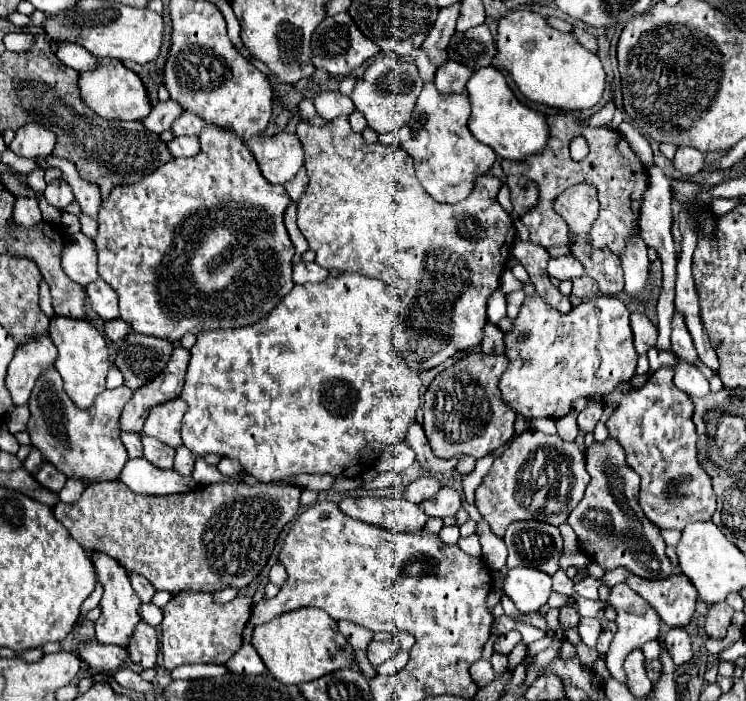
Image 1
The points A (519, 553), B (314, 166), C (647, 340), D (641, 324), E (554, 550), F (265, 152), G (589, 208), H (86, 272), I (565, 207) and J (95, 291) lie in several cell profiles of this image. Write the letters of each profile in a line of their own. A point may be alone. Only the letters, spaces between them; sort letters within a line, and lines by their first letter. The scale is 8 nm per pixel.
A E
B
C D
F
G I
H
J

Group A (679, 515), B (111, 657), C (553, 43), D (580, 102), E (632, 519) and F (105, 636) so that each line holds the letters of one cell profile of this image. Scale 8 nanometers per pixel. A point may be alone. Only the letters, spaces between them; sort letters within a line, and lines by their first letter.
A
B
C D
E
F

